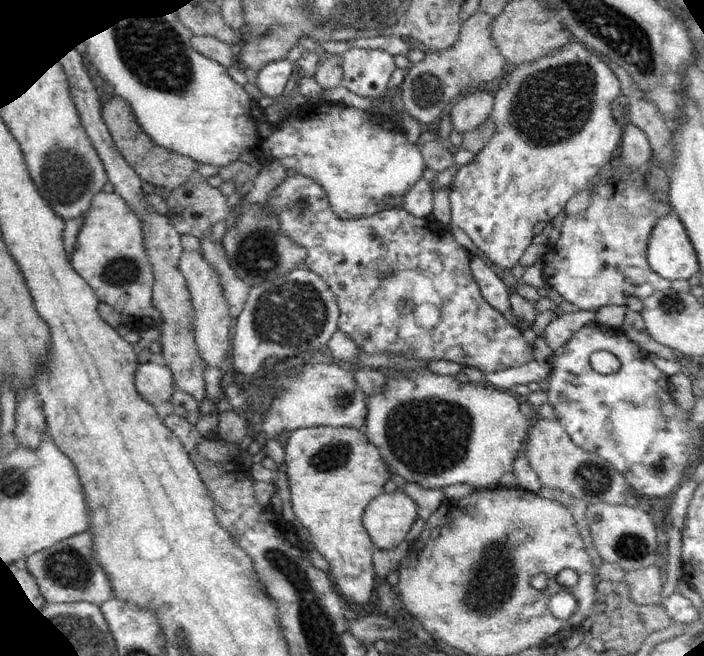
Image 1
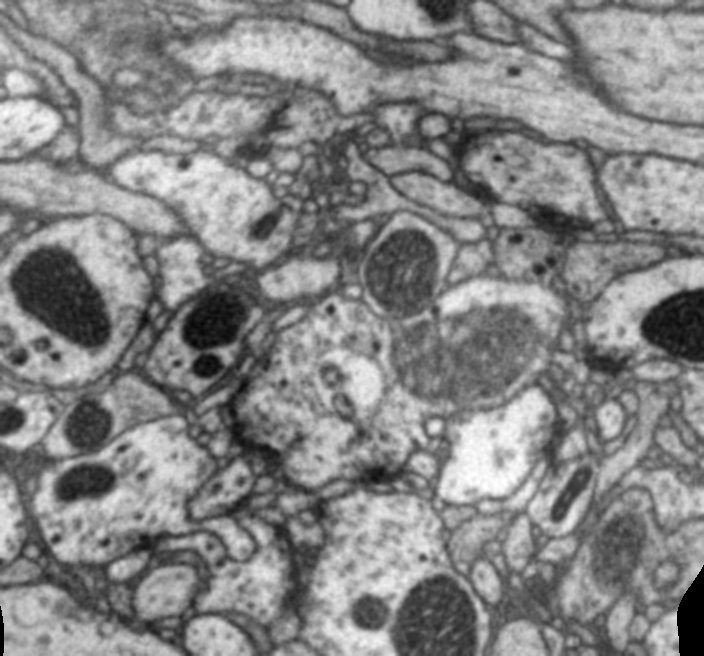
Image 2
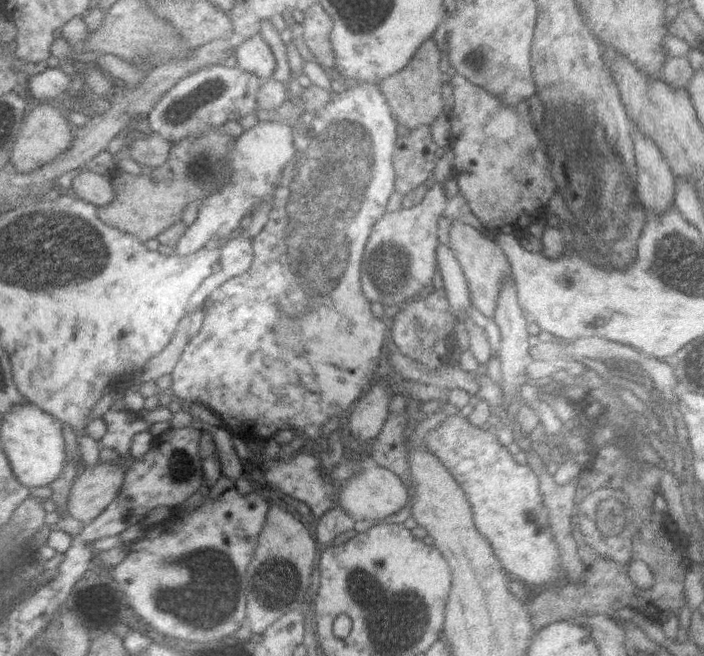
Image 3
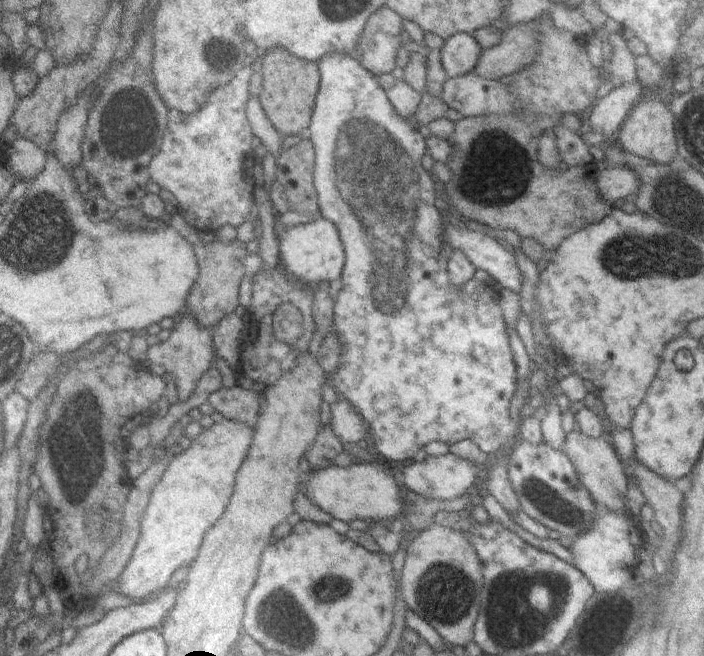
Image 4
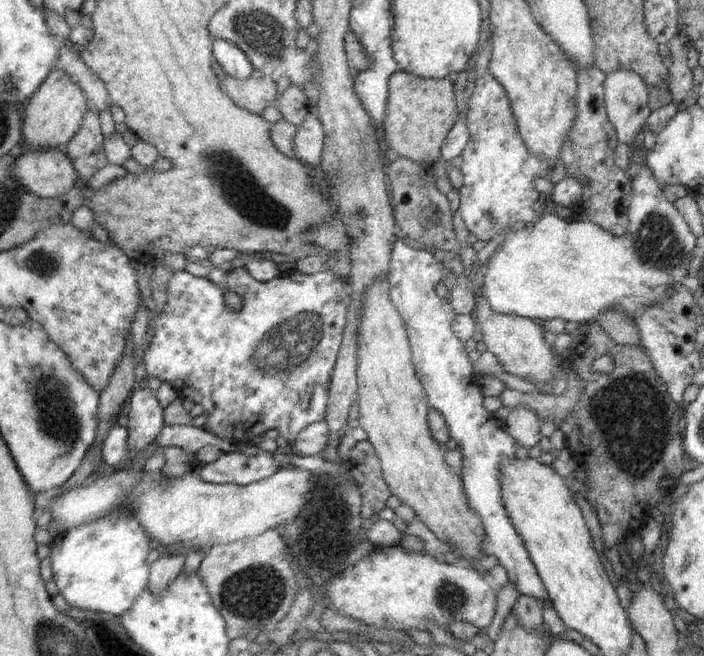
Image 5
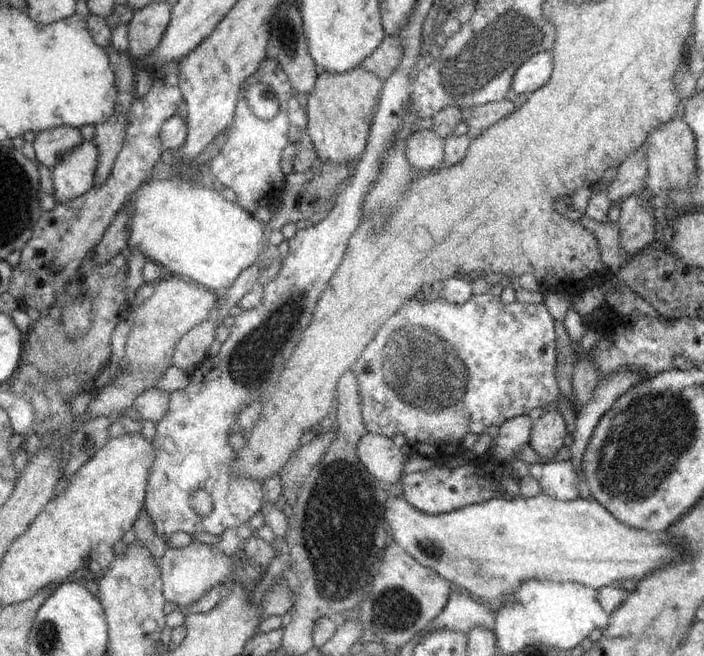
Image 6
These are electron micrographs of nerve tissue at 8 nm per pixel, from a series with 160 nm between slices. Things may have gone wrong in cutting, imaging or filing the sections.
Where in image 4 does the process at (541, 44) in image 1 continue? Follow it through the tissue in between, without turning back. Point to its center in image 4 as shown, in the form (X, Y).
(648, 132)

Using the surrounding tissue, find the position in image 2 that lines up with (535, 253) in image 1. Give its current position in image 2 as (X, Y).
(306, 526)

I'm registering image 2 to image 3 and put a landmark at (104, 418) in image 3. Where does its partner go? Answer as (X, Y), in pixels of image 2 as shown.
(268, 576)

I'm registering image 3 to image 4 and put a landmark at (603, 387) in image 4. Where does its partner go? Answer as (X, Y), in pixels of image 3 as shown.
(97, 400)

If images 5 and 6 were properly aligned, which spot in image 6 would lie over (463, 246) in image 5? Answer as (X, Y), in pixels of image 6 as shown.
(268, 222)

